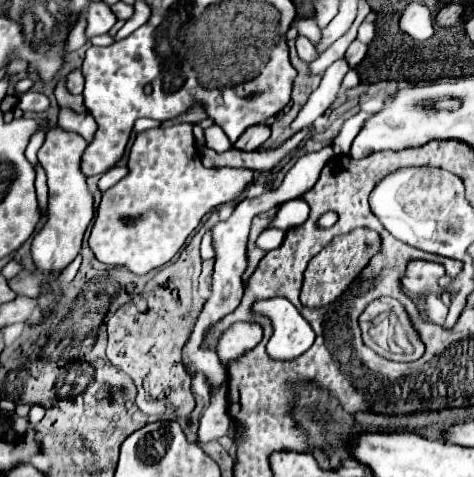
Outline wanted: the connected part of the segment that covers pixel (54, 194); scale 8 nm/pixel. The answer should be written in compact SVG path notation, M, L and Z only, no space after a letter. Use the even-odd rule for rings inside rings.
M60 126L48 128L46 142L38 150L38 160L48 178L48 222L32 242L32 258L40 272L58 272L68 266L78 256L84 232L94 218L94 198L88 190L86 174L82 172L84 150L84 138Z

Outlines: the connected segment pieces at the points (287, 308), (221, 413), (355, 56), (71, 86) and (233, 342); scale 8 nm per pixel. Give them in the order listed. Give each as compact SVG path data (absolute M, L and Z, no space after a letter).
M274 298L256 302L252 312L272 322L273 334L266 344L266 352L272 360L294 360L314 343L314 330L288 300Z
M222 386L220 390L216 390L212 394L212 398L210 398L210 406L202 414L200 430L198 430L198 438L200 438L202 444L229 435L228 430L231 417L227 413L227 391L226 386Z
M354 40L346 51L345 59L351 66L357 66L366 56L368 47Z
M74 70L74 72L68 76L66 88L68 88L72 94L82 94L82 92L84 92L84 76L82 76L80 70Z
M238 322L232 328L228 328L228 332L222 334L220 344L218 344L218 356L222 364L226 366L228 360L234 360L240 354L244 354L246 350L254 348L260 338L262 338L262 330L258 324Z

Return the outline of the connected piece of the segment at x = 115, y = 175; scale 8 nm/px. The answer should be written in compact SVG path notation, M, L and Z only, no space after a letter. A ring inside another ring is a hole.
M114 166L114 168L110 168L108 172L104 172L102 178L98 180L100 192L106 192L108 188L112 188L124 174L126 174L126 166Z

